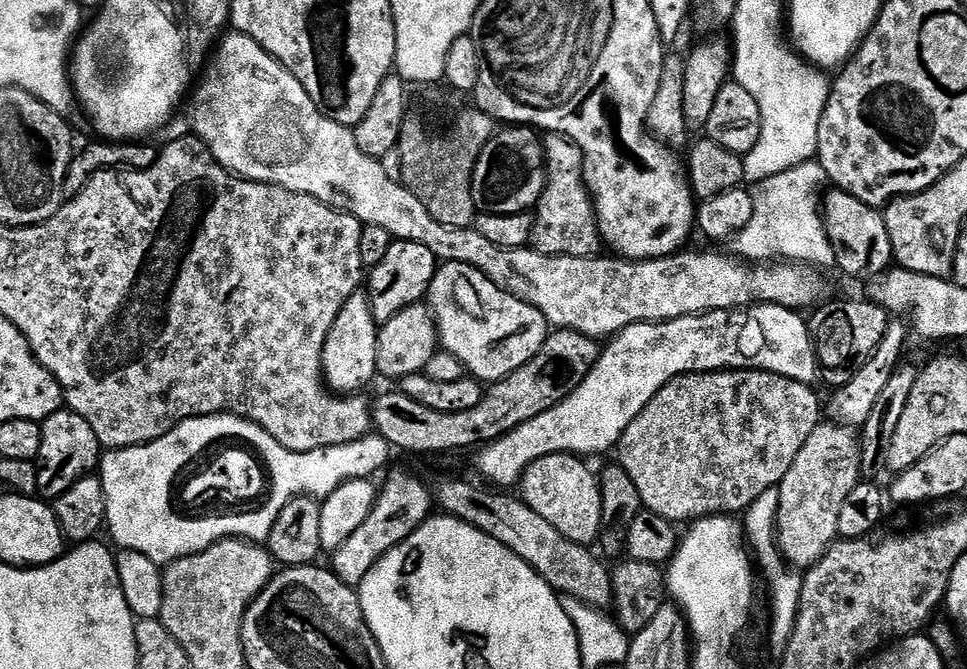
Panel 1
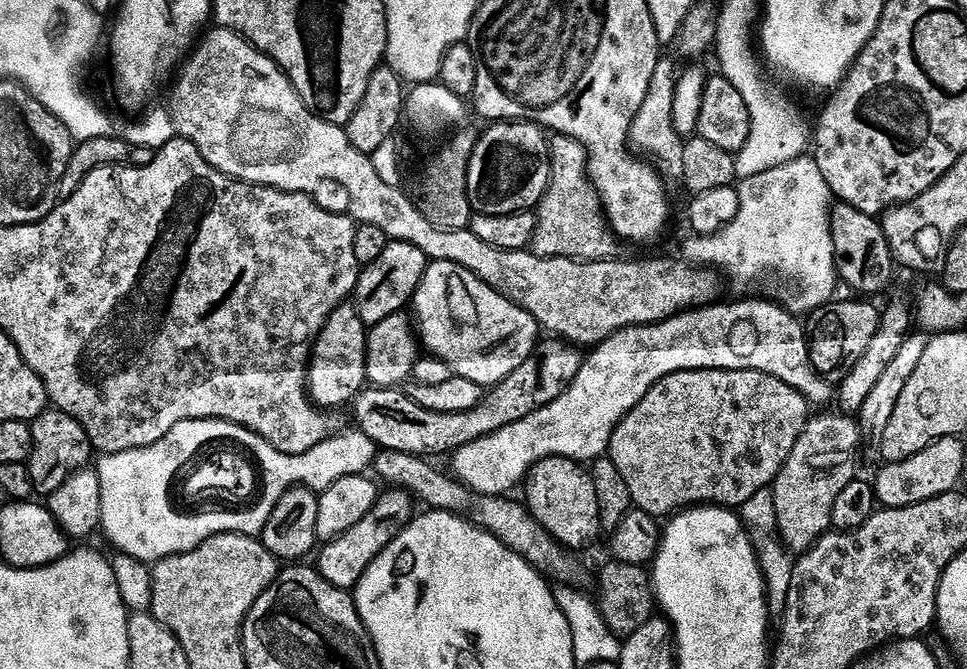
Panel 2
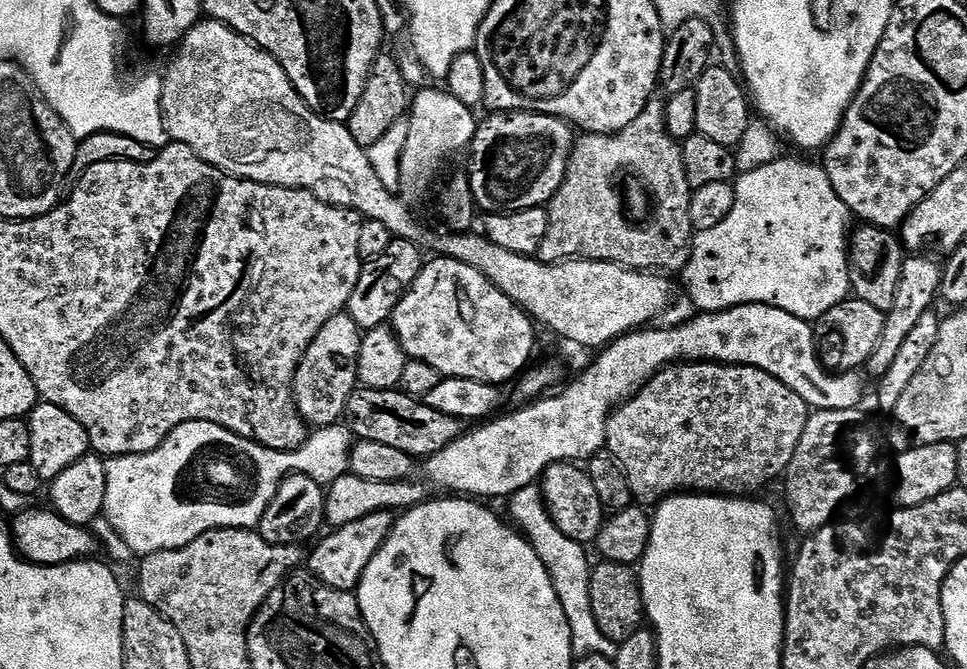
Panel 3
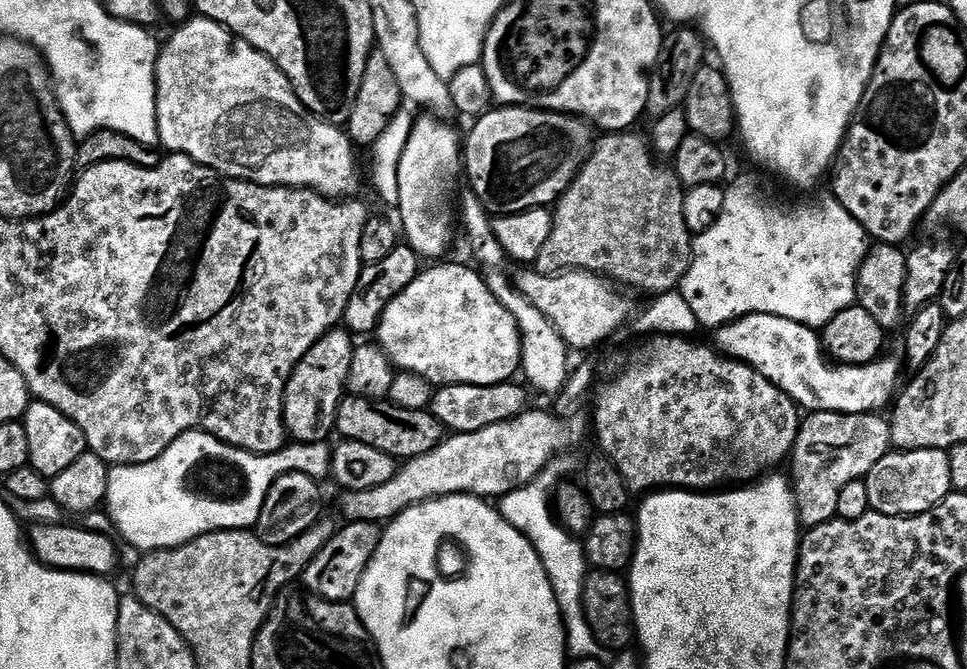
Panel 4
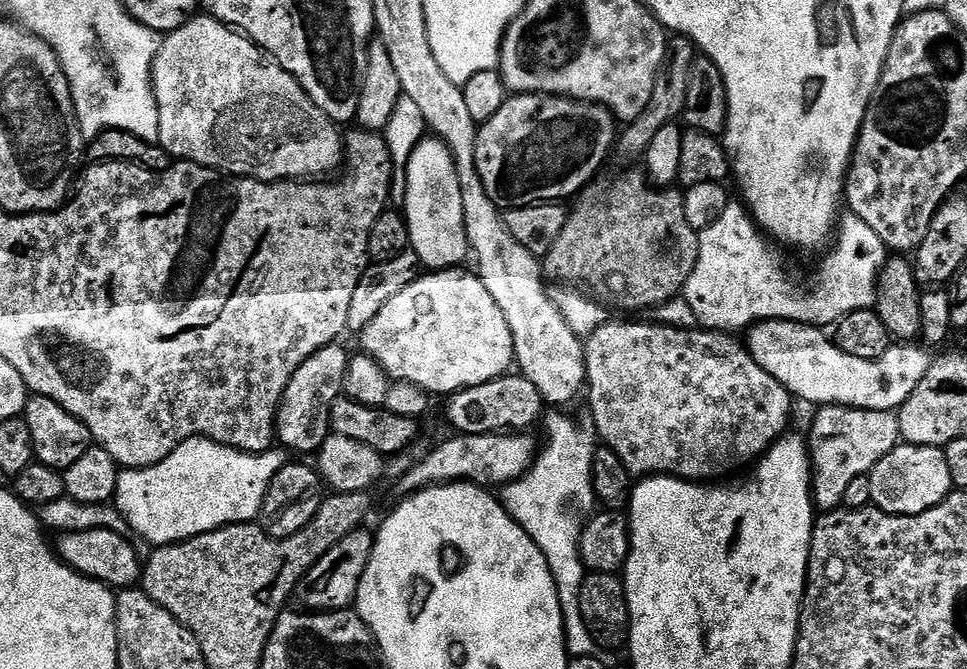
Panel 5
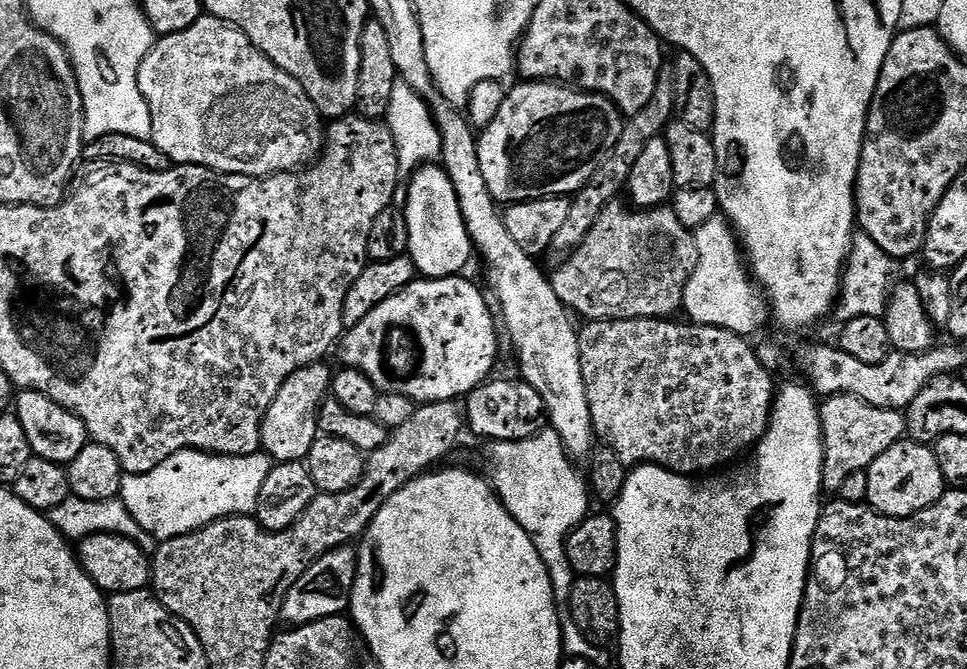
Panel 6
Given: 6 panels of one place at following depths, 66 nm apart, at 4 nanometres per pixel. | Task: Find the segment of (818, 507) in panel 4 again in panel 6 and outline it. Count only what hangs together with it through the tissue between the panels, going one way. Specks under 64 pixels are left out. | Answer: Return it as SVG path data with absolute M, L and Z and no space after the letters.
M841 392L820 404L820 425L824 443L822 478L824 488L832 494L839 493L842 482L846 482L850 474L868 469L890 446L901 443L906 436L906 416L901 409L870 406L870 402L862 402L862 398Z

